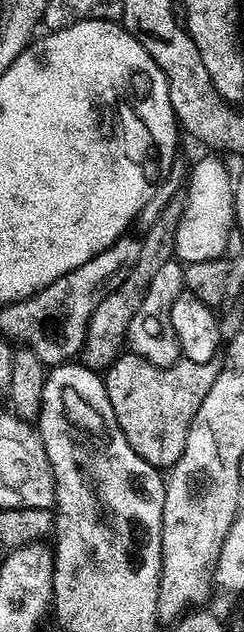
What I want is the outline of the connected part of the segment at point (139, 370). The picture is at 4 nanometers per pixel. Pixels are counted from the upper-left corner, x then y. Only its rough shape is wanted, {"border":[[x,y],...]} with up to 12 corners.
{"border":[[219,358],[103,372],[130,449],[170,469]]}

